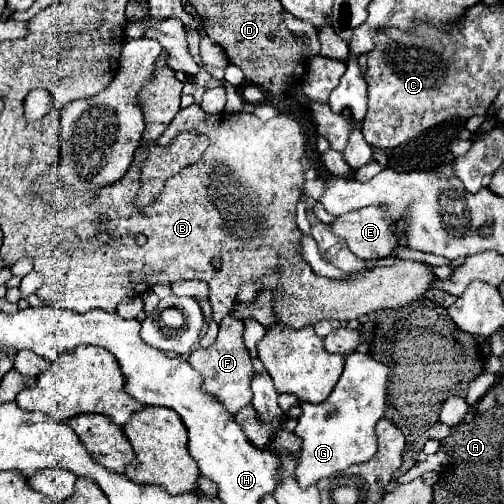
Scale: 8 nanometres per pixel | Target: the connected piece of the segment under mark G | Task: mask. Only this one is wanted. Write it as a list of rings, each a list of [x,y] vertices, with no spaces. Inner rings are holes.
[[[352,352],[344,360],[344,372],[332,394],[320,402],[302,402],[302,416],[294,434],[302,440],[296,456],[296,480],[300,488],[310,488],[318,480],[338,474],[352,464],[368,462],[376,454],[374,426],[386,410],[386,380],[388,368],[368,354]]]

